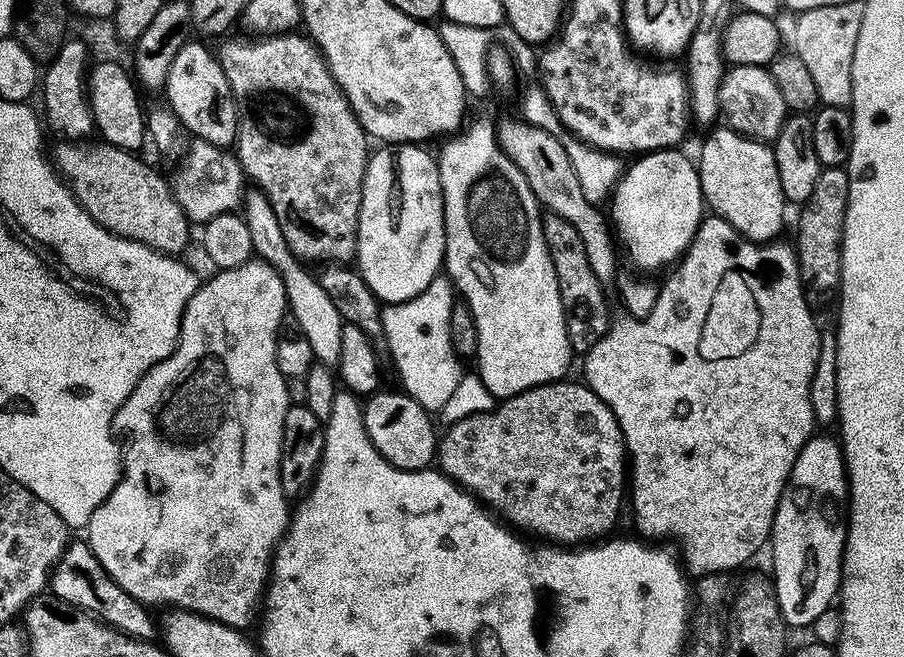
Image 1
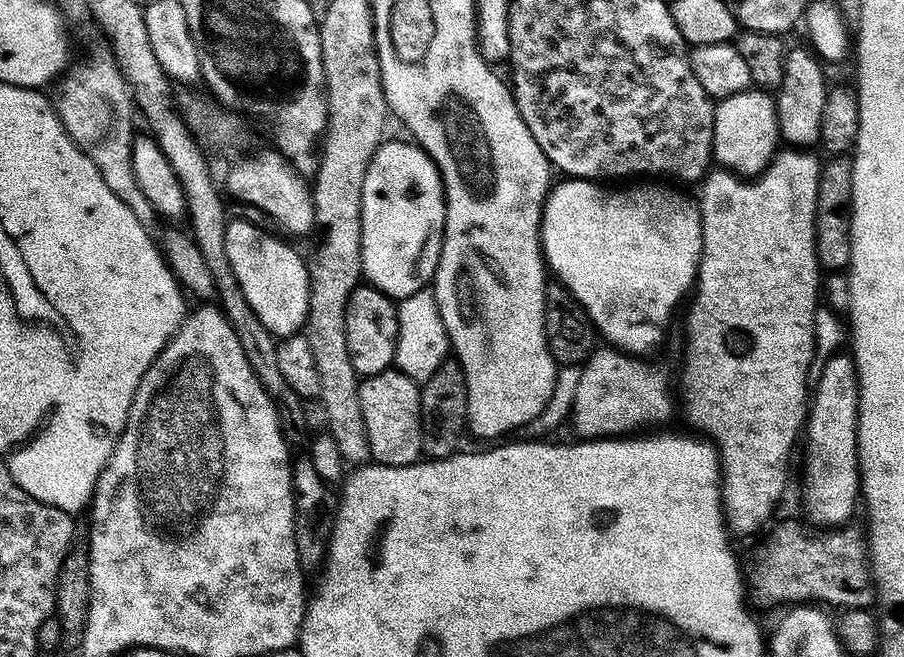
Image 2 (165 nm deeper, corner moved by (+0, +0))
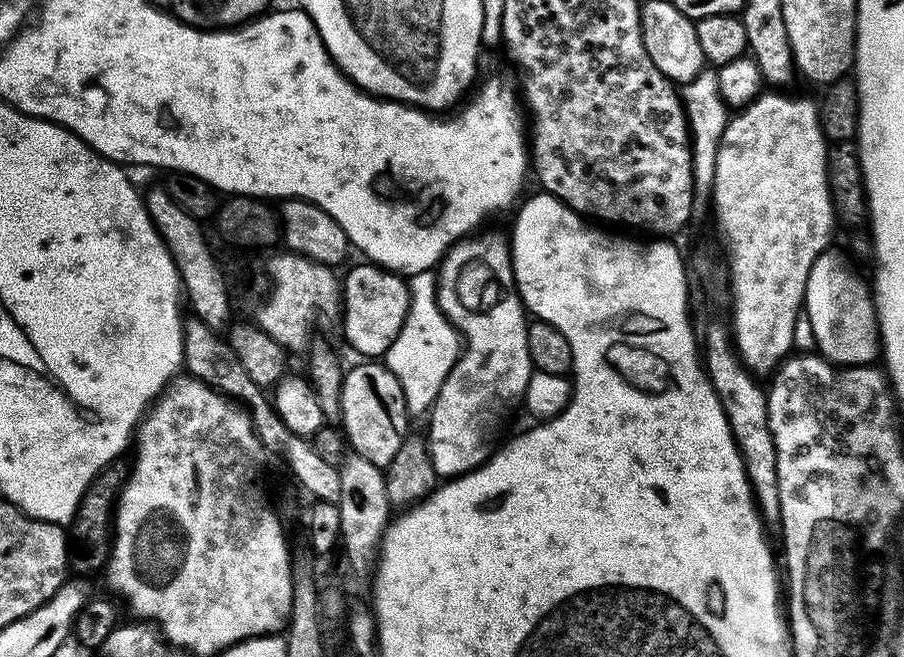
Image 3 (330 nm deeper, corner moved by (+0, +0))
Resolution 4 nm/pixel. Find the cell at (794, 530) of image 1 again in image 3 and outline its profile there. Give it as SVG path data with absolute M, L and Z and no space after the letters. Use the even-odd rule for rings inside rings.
M825 250L814 262L814 266L810 266L803 311L810 326L814 326L819 355L832 364L868 366L882 352L874 296L869 285L867 288L863 278L848 265L847 258L840 252L832 251Z

